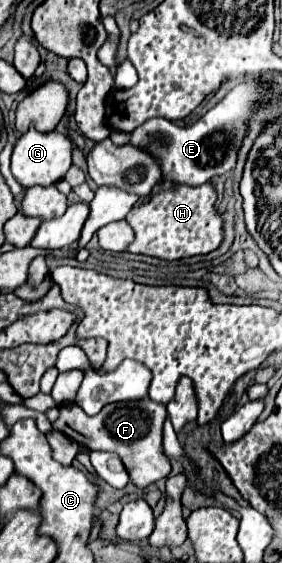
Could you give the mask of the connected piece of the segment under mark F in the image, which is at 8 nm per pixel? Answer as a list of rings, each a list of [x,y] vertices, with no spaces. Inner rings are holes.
[[[70,369],[58,375],[52,389],[52,399],[56,401],[56,405],[62,407],[60,407],[60,417],[52,423],[54,429],[60,429],[72,439],[86,443],[88,449],[118,453],[136,487],[148,487],[150,483],[168,477],[170,459],[162,453],[162,423],[166,419],[166,407],[160,403],[152,403],[150,399],[122,401],[122,403],[110,403],[98,415],[90,417],[74,403],[82,379],[84,379],[84,371],[80,369]]]

